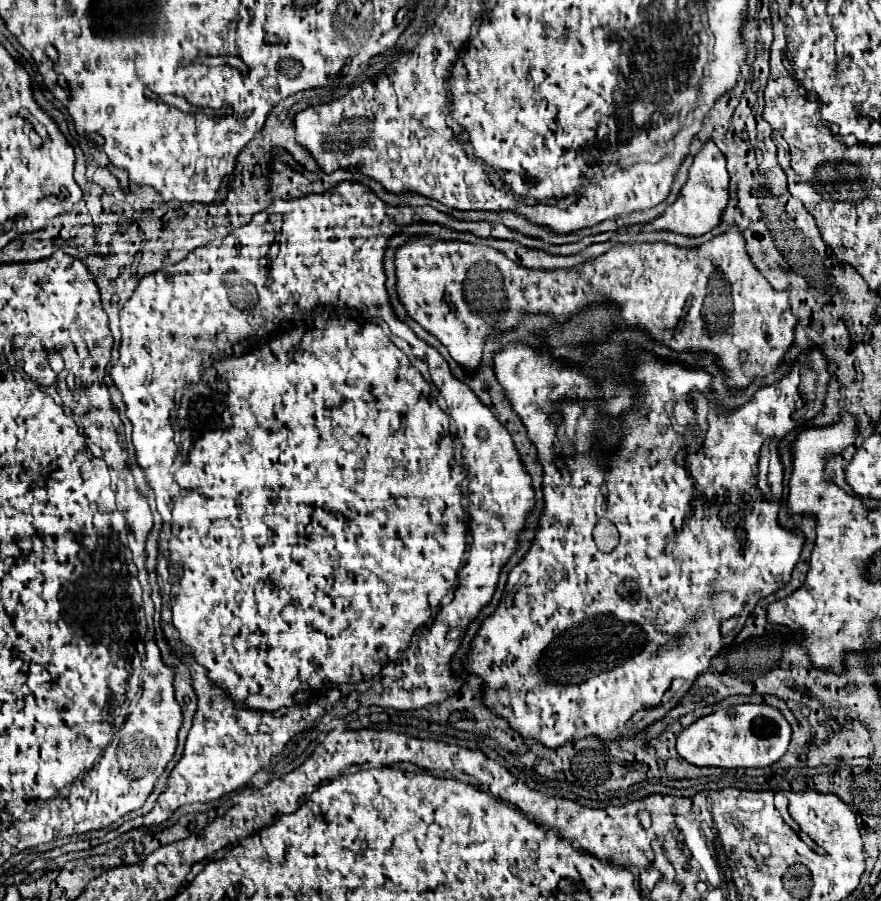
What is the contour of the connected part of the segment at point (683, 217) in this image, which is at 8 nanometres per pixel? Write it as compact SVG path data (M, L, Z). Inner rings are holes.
M707 140L703 144L703 148L697 152L697 156L693 158L693 164L689 168L689 178L687 178L683 190L679 192L677 200L671 206L667 206L659 218L655 218L649 224L635 226L635 228L639 228L639 230L673 230L673 232L681 232L687 236L701 236L701 234L709 232L715 224L719 224L721 212L729 200L727 188L729 188L729 174L725 168L725 156L713 140Z

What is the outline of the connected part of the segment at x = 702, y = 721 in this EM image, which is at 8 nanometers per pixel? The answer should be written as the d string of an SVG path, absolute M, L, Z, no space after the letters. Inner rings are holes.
M741 704L699 718L677 738L677 752L695 766L721 768L767 768L775 764L789 746L791 726L785 716L767 704Z

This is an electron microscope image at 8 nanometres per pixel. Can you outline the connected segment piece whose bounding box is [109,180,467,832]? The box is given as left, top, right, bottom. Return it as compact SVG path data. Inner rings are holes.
M351 180L339 182L335 188L331 188L325 194L309 194L301 200L285 202L279 210L281 212L275 212L275 214L281 216L281 230L273 230L273 228L265 226L265 212L259 212L255 216L255 224L259 224L259 228L261 228L261 230L257 230L257 234L261 234L261 240L263 240L263 234L267 232L267 242L254 242L254 228L241 226L224 238L219 245L209 244L197 247L180 262L165 266L159 272L145 274L139 280L133 296L129 298L129 302L123 306L123 310L119 314L123 338L119 344L119 362L111 368L109 374L115 382L115 386L123 392L123 400L127 404L127 418L133 424L133 444L137 450L137 462L145 470L147 482L155 492L157 510L163 518L163 526L167 526L167 530L171 532L171 524L173 524L173 536L169 540L171 562L169 562L169 558L163 558L163 550L159 548L159 564L157 564L159 578L157 580L159 580L161 592L163 592L163 588L167 588L167 590L171 588L171 592L175 592L171 596L173 598L171 600L173 626L179 630L183 644L191 648L191 654L195 656L195 660L207 668L205 670L203 666L195 664L195 660L191 660L189 652L181 654L181 660L191 670L193 688L197 694L197 714L193 718L193 726L187 736L185 752L183 752L183 758L173 768L167 790L159 796L155 808L149 814L123 824L123 832L131 830L133 826L159 824L159 822L167 820L183 804L217 800L219 796L229 794L235 788L243 786L257 770L267 768L267 764L275 764L275 760L283 760L283 756L287 756L287 752L291 752L292 740L297 741L300 736L303 737L304 733L313 729L318 719L326 713L320 713L320 708L312 707L309 702L300 712L290 711L279 717L267 712L273 712L281 706L305 702L313 694L321 692L325 688L325 684L329 684L329 682L335 682L335 684L351 682L353 684L359 680L369 680L385 664L399 660L401 652L411 644L413 634L419 628L423 628L427 624L427 620L439 610L441 598L455 584L457 568L461 566L461 556L465 550L465 530L467 530L465 524L461 524L463 522L461 482L465 478L465 472L463 472L463 466L459 462L455 462L455 458L453 458L455 444L449 436L449 418L439 408L435 398L431 398L429 384L411 366L409 358L391 344L391 340L383 334L383 330L379 326L375 326L371 322L371 318L395 320L395 314L389 304L389 296L385 292L385 272L383 272L381 260L383 260L383 252L387 248L387 238L397 232L397 224L427 220L427 222L439 222L439 224L449 226L451 220L447 220L447 214L443 214L431 206L415 206L415 208L413 206L389 206L373 190L369 190L361 182L351 182ZM271 244L277 244L277 254L273 252L273 256L269 252ZM289 326L297 326L299 330L303 330L301 340L283 340L283 336L287 336L291 330ZM237 348L251 350L251 352L235 356ZM199 376L201 376L201 380L197 380L195 384L189 386L189 378L199 378ZM185 386L189 386L189 388L181 396L179 408L177 408L177 404L173 400L175 392L183 390ZM175 410L177 410L177 424L181 428L181 440L191 438L189 456L187 456L189 462L181 470L175 472L177 484L173 480L173 468L183 464L183 452L181 452L179 444L175 444L175 440L173 440L175 438L175 432L173 432ZM179 486L181 486L181 496L173 504L173 510L171 510L171 500L177 496ZM167 566L171 572L175 572L175 576L171 576L171 580L169 580ZM253 708L267 710L267 712L257 712Z

